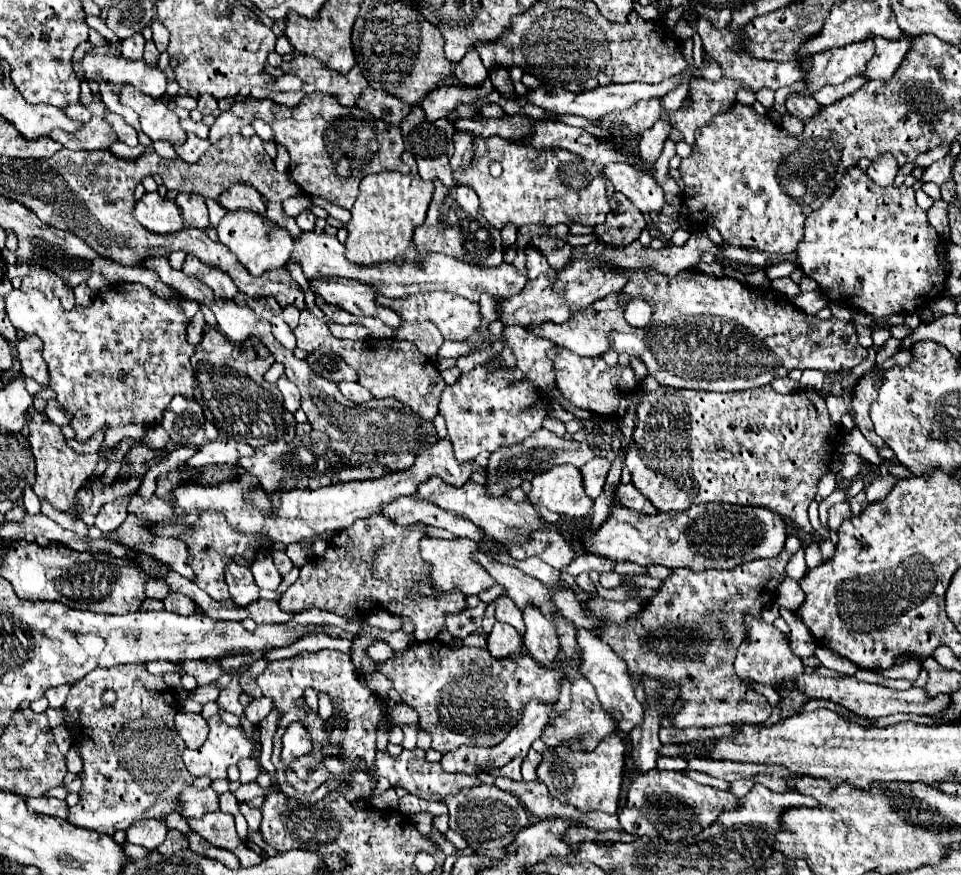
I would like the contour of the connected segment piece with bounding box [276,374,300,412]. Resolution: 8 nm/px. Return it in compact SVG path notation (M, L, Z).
M284 374L284 376L278 378L276 386L278 386L278 390L280 390L282 396L284 396L284 406L286 406L290 412L296 412L296 410L300 408L300 394L298 394L296 384L290 382L288 376Z

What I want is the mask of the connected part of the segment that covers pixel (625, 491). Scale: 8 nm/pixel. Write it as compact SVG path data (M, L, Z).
M620 484L618 500L622 506L636 510L640 514L656 514L658 512L658 508L648 498L644 498L644 494L640 494L640 490L636 490L636 486L632 486L632 484Z

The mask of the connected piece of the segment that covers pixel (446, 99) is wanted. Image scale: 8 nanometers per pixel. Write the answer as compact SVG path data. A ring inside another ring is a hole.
M486 78L480 86L476 88L458 88L458 86L440 86L438 90L432 90L424 100L422 100L422 108L426 112L426 116L430 120L436 118L450 118L458 104L464 106L472 106L474 102L482 100L484 96L488 96L490 92L494 92L494 86L490 82L490 78Z

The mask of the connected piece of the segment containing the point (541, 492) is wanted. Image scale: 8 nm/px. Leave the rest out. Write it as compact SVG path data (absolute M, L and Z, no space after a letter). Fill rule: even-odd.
M552 466L536 474L526 502L572 518L582 518L592 508L592 500L582 488L582 476L574 466Z

